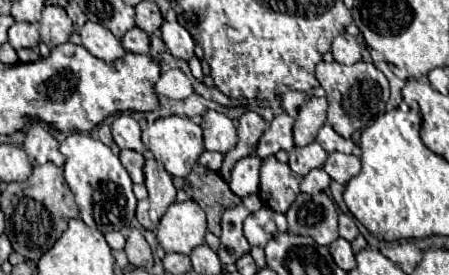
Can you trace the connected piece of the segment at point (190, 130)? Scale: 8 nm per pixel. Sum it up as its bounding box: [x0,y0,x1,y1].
[147,117,205,177]

